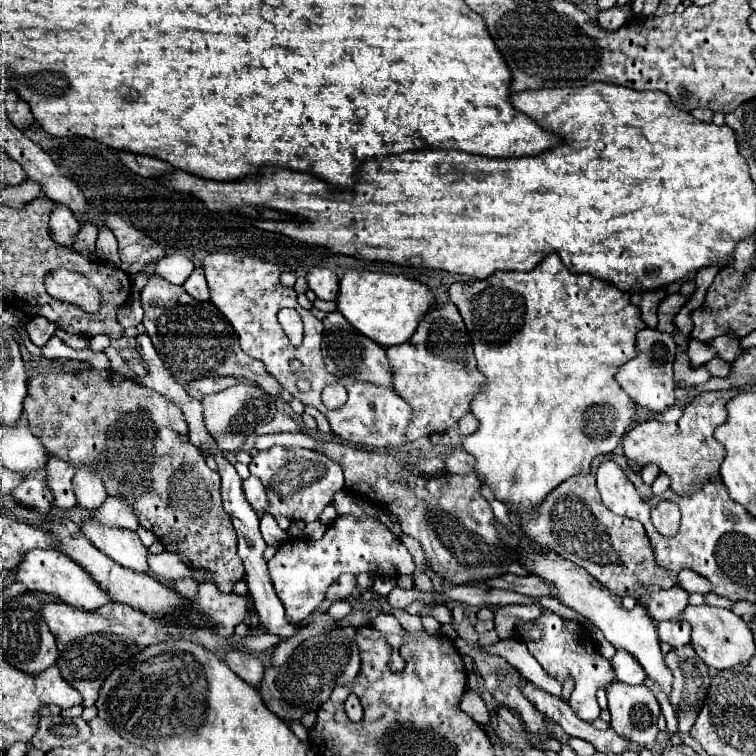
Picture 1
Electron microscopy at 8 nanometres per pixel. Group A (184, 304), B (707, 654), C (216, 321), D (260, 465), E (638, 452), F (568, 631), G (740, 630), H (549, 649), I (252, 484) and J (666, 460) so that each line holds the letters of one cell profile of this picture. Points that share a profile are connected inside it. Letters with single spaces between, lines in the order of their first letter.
A C
B G
D
E J
F H
I

